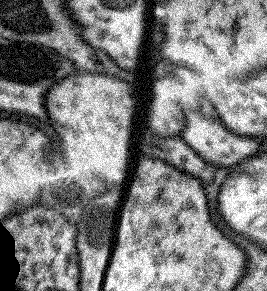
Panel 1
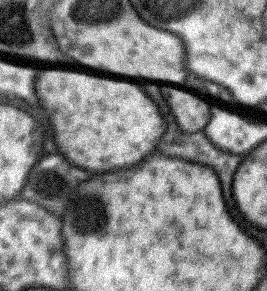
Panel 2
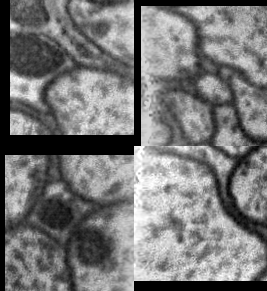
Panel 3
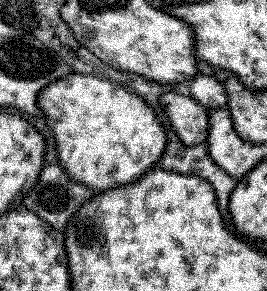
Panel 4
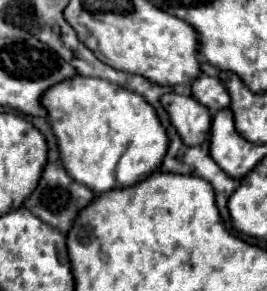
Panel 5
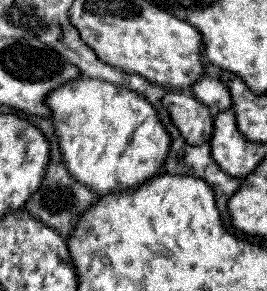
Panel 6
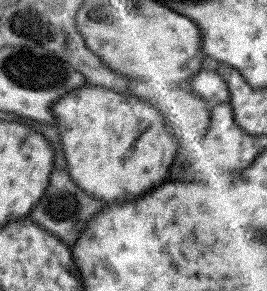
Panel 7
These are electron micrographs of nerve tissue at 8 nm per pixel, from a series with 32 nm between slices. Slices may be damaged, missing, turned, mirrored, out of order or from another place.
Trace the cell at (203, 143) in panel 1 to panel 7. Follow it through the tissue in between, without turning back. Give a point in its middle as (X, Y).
(236, 150)

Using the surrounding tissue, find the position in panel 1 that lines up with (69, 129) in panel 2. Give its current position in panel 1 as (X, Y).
(80, 146)

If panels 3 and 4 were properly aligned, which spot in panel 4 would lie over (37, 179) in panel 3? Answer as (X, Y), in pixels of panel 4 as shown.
(32, 163)

